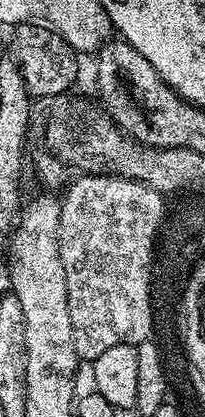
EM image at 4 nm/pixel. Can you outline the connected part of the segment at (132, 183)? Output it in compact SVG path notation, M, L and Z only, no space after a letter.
M88 172L85 178L80 178L76 183L63 191L64 198L60 202L60 219L58 220L58 252L62 256L62 268L66 272L66 300L70 304L70 328L74 328L74 348L77 359L91 364L102 352L110 348L118 348L118 344L137 347L142 342L147 342L153 337L151 294L154 285L154 251L157 249L158 235L166 222L164 214L165 195L150 188L145 182L133 178L124 178L121 174L107 172Z

